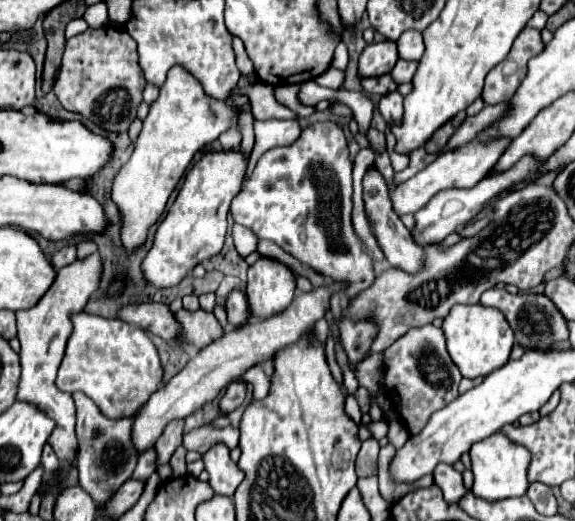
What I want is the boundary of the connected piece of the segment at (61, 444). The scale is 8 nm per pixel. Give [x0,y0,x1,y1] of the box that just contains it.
[17,254,101,464]

